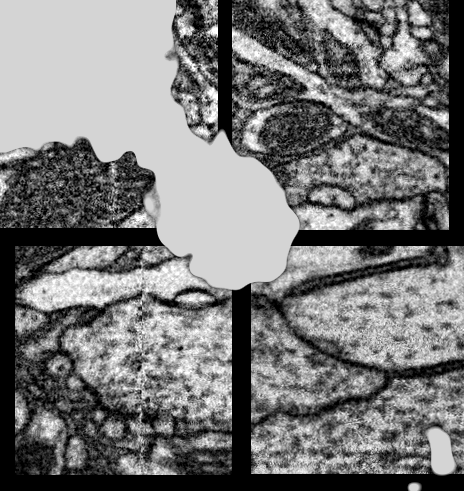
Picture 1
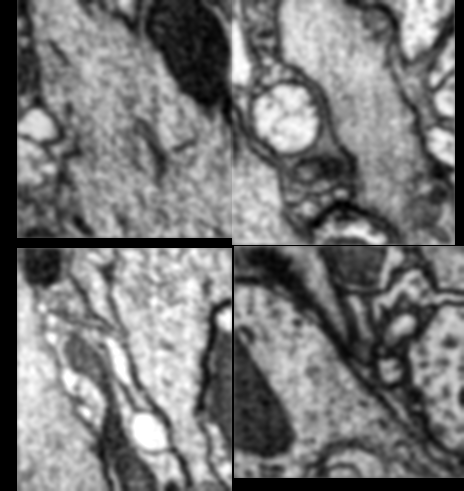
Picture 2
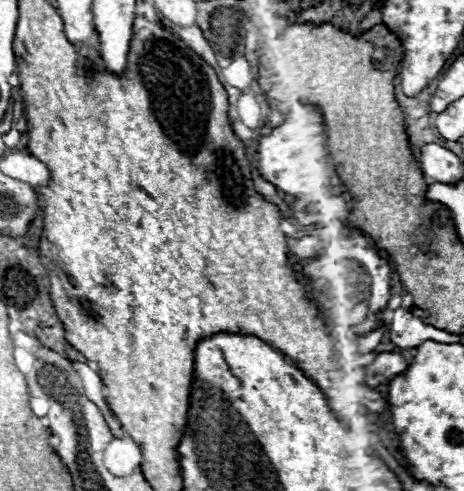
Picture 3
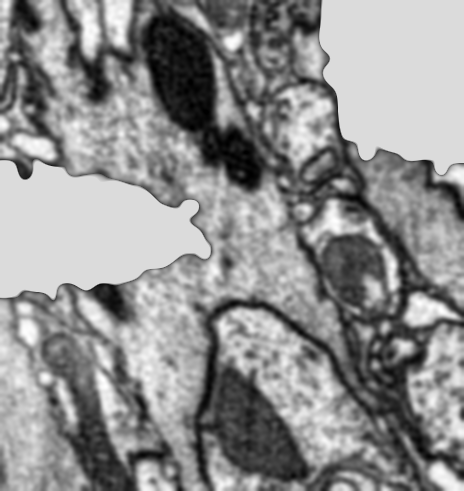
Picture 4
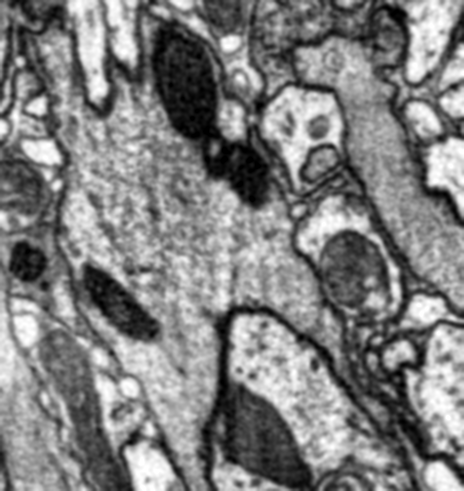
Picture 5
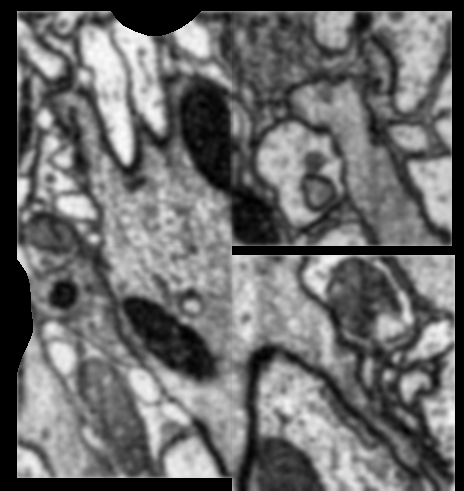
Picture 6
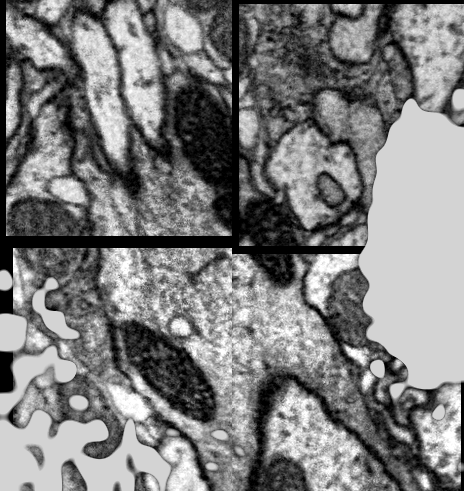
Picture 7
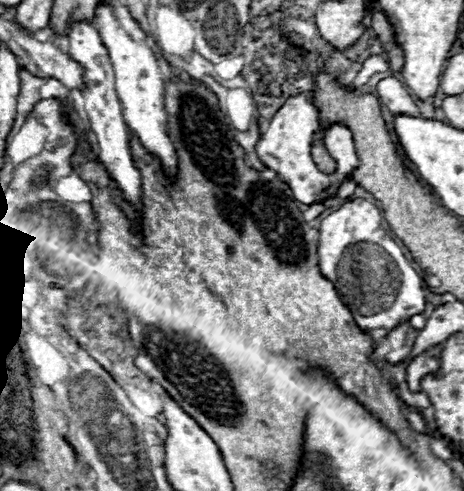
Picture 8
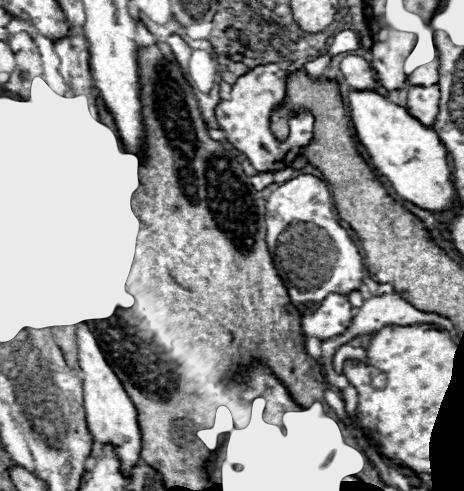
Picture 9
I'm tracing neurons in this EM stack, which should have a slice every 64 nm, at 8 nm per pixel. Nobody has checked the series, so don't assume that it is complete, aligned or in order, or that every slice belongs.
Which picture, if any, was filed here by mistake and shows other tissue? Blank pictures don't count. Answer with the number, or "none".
1

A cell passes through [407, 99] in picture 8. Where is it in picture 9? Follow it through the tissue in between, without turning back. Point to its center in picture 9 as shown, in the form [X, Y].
[357, 71]

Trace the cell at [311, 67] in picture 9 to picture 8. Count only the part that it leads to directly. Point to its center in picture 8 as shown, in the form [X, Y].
[375, 64]

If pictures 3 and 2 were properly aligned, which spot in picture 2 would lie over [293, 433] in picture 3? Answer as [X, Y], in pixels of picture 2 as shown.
[305, 383]

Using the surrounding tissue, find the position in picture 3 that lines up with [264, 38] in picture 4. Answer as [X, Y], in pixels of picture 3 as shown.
[268, 72]

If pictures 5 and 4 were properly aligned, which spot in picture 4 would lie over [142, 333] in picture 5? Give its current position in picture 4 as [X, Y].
[142, 333]

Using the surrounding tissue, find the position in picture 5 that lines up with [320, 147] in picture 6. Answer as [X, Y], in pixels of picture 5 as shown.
[325, 115]

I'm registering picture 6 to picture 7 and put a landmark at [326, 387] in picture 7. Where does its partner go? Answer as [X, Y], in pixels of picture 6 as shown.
[330, 377]

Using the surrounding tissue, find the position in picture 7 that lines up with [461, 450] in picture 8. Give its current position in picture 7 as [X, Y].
[444, 487]

